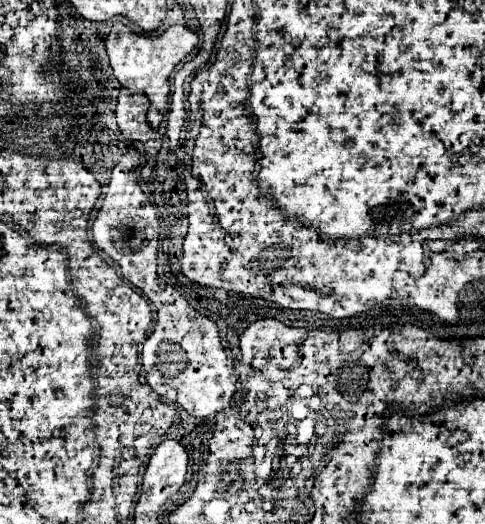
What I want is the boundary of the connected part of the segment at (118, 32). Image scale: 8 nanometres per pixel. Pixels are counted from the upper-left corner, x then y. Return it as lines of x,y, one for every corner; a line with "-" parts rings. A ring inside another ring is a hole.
116,23
110,35
106,37
106,51
110,57
110,65
114,69
114,77
120,81
122,87
128,87
132,93
138,93
138,91
146,93
146,97
150,99
150,109
146,117
152,127
158,127
164,115
168,113
168,107
170,107
168,77
172,69
196,47
198,47
198,35
184,25
170,25
160,35
146,35
146,33
140,35
140,33
126,31
126,27

